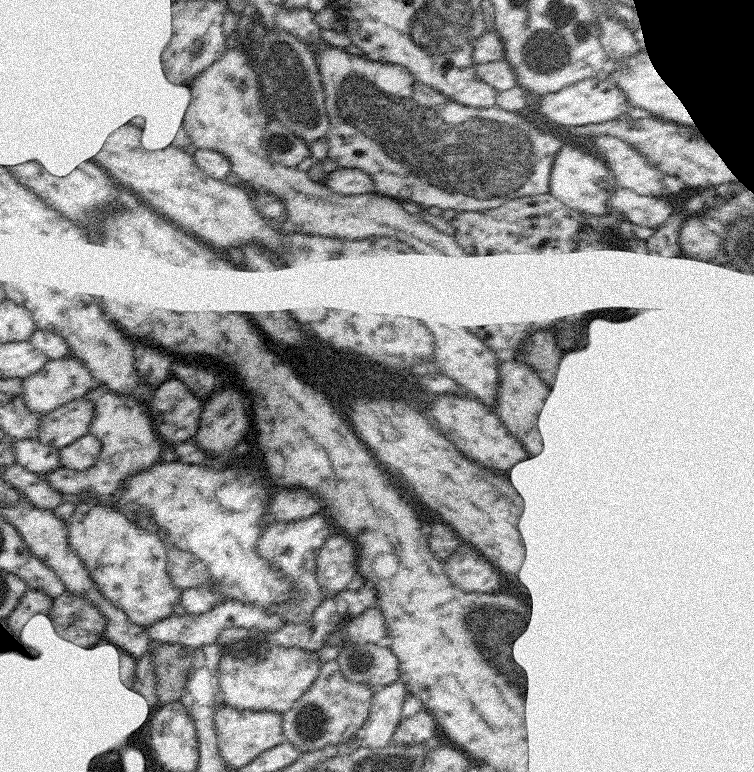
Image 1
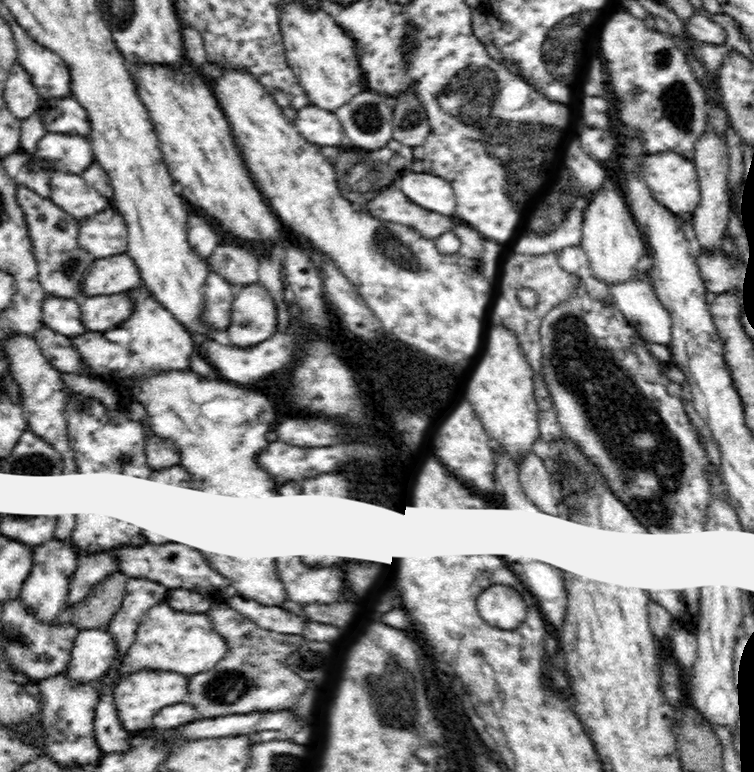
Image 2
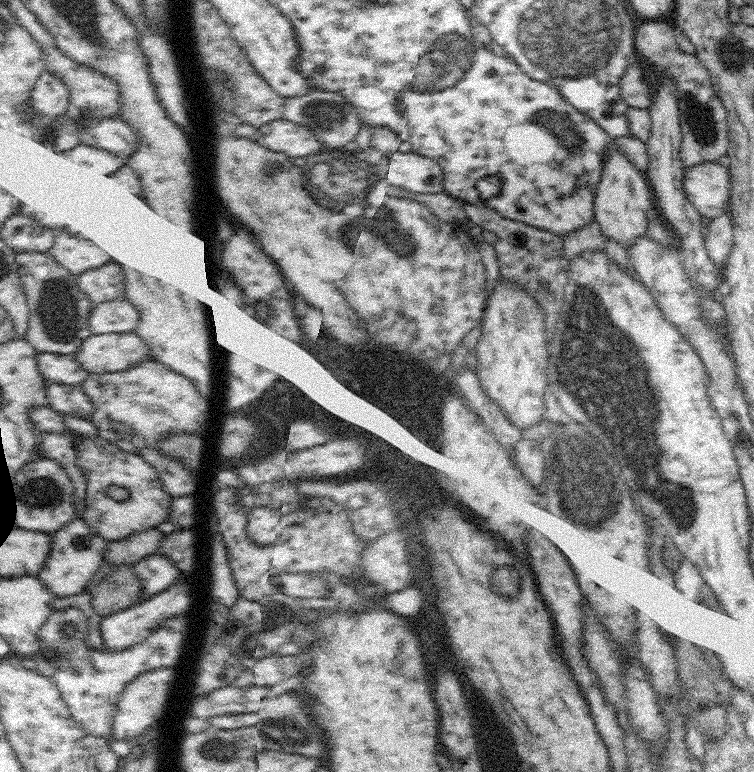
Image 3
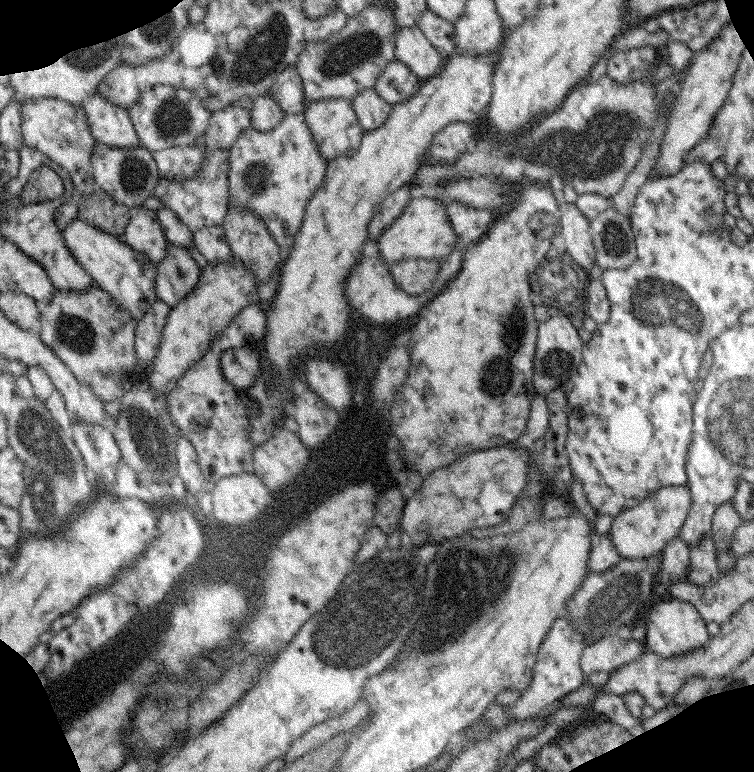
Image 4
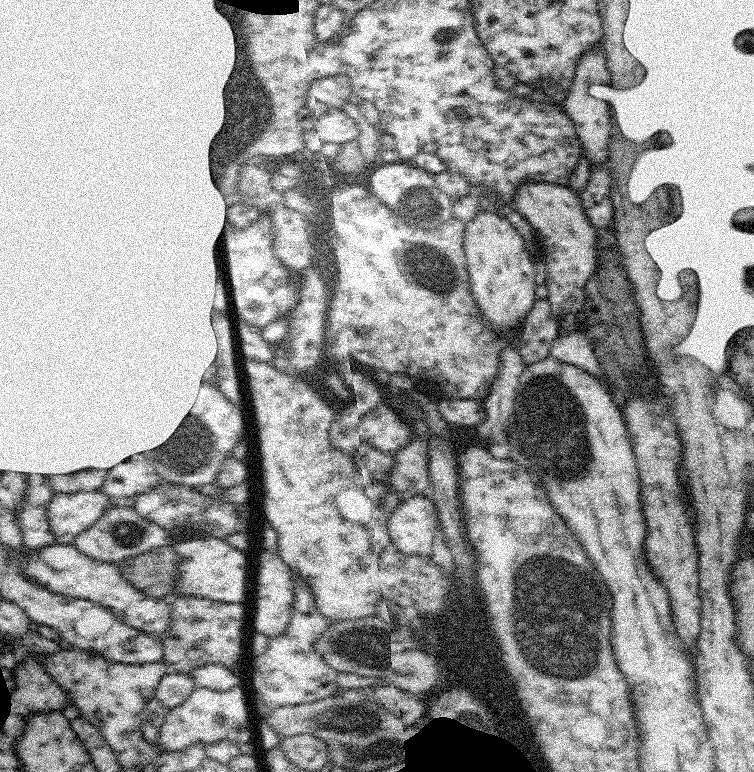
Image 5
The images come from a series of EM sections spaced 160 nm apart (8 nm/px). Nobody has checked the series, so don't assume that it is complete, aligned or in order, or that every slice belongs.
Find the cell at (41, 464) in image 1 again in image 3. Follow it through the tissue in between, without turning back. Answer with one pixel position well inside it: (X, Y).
(61, 369)

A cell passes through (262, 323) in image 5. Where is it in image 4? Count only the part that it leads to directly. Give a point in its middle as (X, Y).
(423, 231)

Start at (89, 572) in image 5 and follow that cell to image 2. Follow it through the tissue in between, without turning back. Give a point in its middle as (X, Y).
(40, 651)

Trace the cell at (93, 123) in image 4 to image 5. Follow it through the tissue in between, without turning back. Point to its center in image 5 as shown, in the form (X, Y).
(72, 512)

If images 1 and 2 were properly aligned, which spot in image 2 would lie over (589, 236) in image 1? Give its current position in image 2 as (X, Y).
(600, 329)

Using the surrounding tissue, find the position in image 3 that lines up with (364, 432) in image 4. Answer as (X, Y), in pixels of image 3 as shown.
(402, 395)

